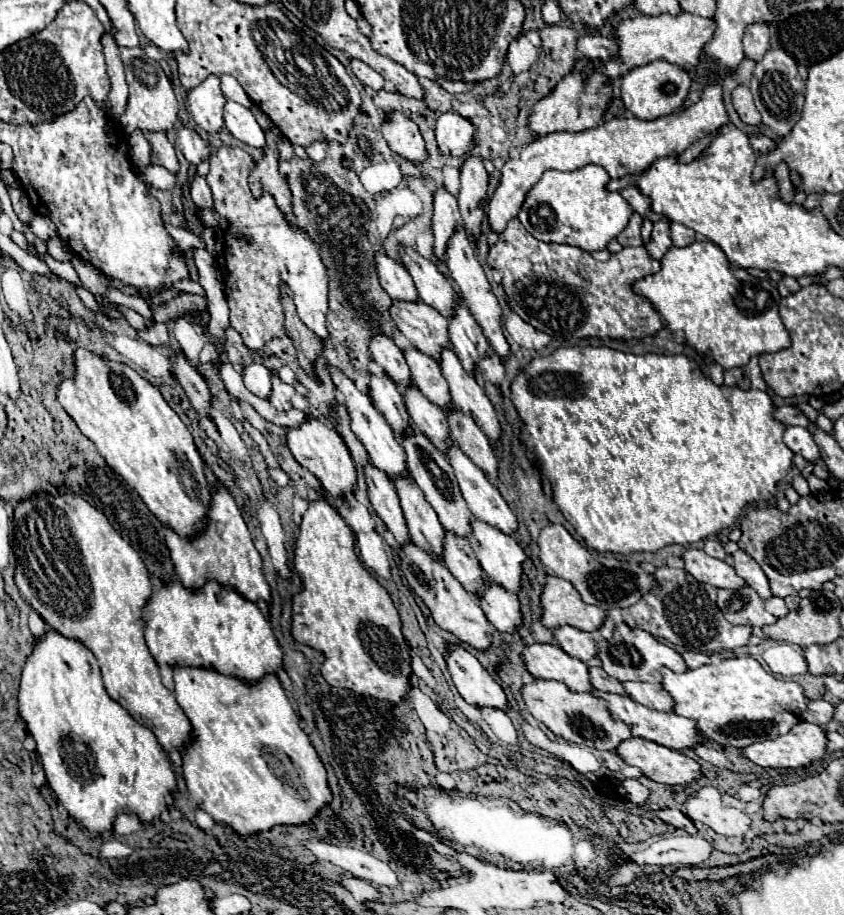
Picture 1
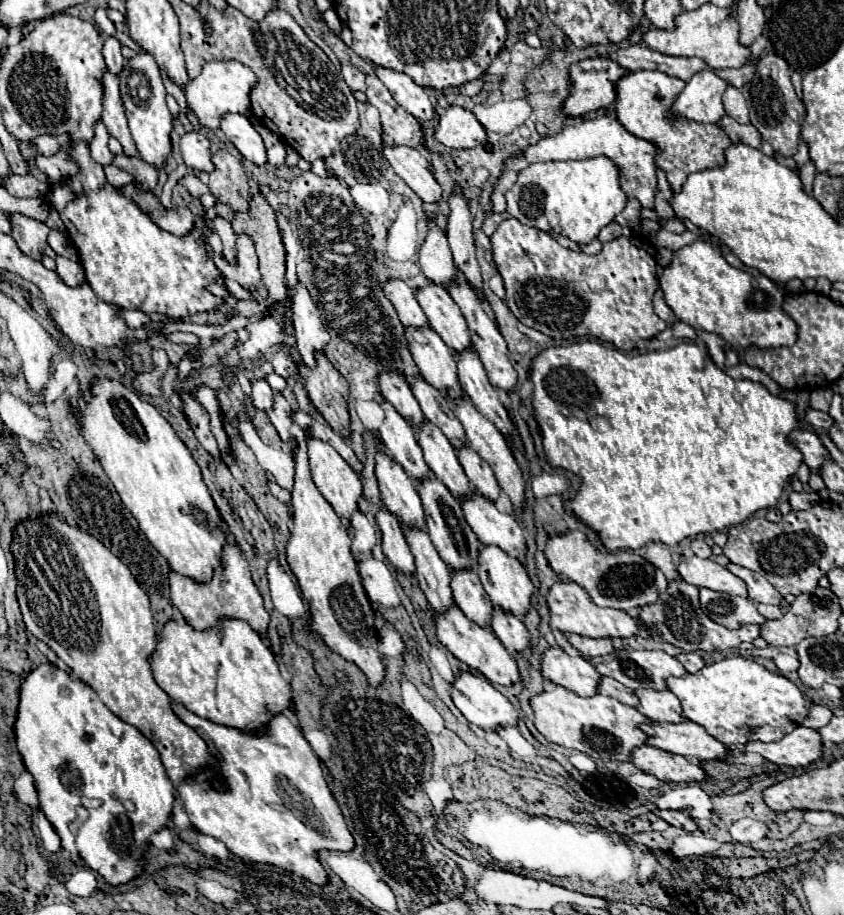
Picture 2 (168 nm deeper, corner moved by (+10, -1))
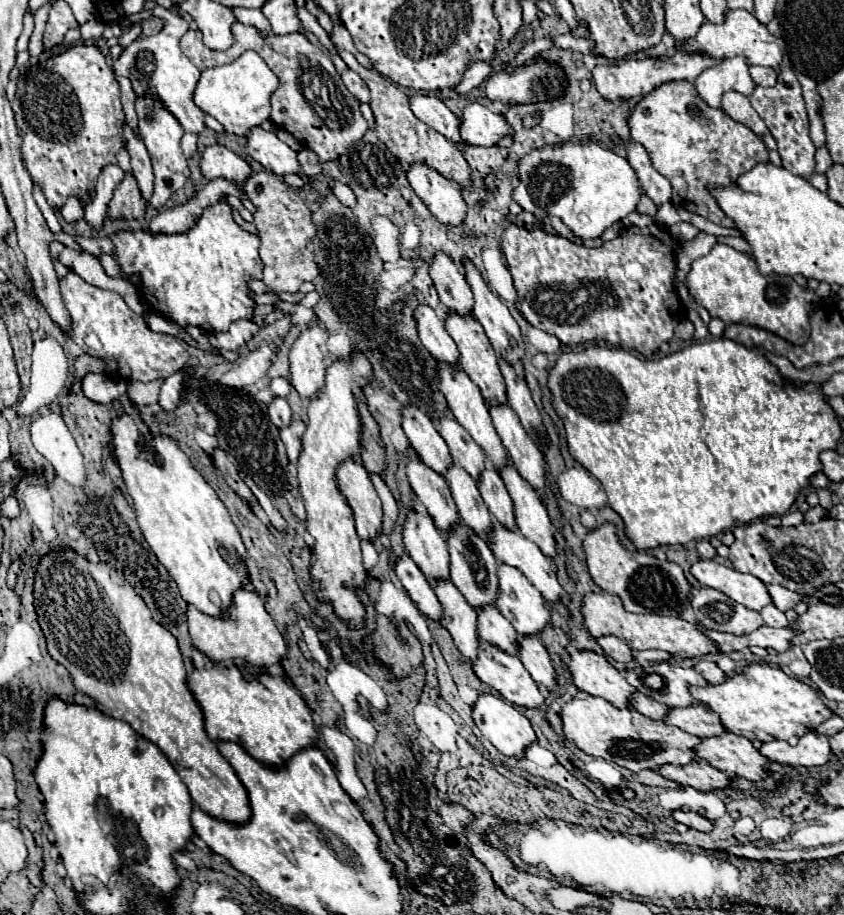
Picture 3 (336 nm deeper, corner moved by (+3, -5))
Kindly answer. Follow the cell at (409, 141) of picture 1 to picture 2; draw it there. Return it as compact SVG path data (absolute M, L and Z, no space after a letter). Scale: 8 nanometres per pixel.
M391 146L383 148L383 156L389 160L395 174L401 176L423 202L441 200L443 190L431 172L429 160L419 150L407 146Z

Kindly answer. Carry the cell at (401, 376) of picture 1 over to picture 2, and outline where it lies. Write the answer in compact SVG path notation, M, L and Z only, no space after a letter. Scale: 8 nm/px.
M397 372L381 374L381 396L387 402L391 402L391 406L413 426L413 430L419 430L419 426L425 422L425 416L419 410L415 396L401 374Z

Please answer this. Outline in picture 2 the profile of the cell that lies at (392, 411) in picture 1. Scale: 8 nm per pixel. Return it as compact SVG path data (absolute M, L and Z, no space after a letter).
M381 402L381 406L385 410L385 420L379 428L379 438L383 440L387 454L405 470L413 482L431 476L431 470L423 460L421 446L415 440L413 428L395 412L389 402Z

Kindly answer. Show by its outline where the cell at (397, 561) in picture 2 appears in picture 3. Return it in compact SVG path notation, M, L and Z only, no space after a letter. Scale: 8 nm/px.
M404 554L398 558L394 570L396 570L396 576L400 578L402 586L406 588L408 596L420 608L420 612L424 612L432 620L440 620L442 606L438 606L438 598L436 598L430 582L426 580L426 576L422 574L422 570L416 566L416 562L408 554Z

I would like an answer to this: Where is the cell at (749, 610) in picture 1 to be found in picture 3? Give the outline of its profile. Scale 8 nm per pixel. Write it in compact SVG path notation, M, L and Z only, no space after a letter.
M702 588L700 594L692 600L692 610L696 622L700 622L702 626L718 632L730 632L736 636L750 634L764 624L760 612L754 612L734 602L732 598L714 588Z

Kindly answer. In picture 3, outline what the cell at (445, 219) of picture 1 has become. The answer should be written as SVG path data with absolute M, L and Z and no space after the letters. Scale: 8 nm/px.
M438 252L430 264L430 278L440 296L440 302L448 310L458 314L470 314L474 306L472 290L460 272L460 266L444 252Z

